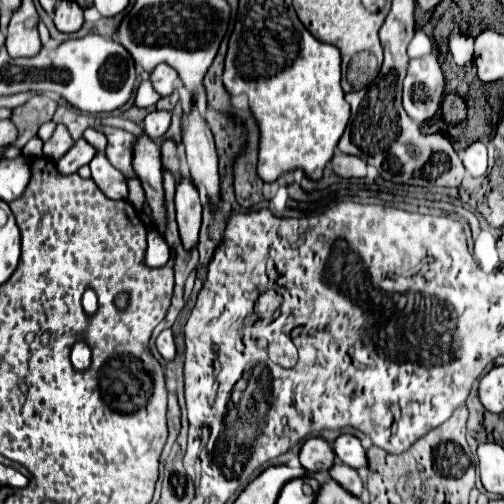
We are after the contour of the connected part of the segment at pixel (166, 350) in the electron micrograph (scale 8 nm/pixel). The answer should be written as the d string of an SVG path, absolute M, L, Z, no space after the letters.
M163 330L157 336L157 350L165 360L173 360L175 358L175 342L173 342L173 330Z

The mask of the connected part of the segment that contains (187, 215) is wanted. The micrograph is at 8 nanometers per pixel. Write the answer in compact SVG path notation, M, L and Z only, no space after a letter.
M181 176L177 180L175 208L177 208L177 224L179 224L181 242L189 250L197 244L197 234L201 228L201 200L189 176Z

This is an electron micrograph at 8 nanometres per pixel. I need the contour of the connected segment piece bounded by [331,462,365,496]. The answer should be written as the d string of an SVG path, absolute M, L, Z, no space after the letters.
M339 462L331 468L331 478L335 480L335 482L339 482L347 492L351 492L353 496L361 496L361 492L365 490L365 482L363 482L363 478L359 476L359 472L357 470L353 470L353 468L349 468L349 466L345 466L345 464L341 464L339 466Z

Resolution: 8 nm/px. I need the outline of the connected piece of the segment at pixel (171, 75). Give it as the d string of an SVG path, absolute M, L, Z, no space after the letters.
M159 64L153 72L151 72L151 84L155 88L155 92L159 96L169 96L173 92L173 80L177 78L177 72L167 66L167 64Z

